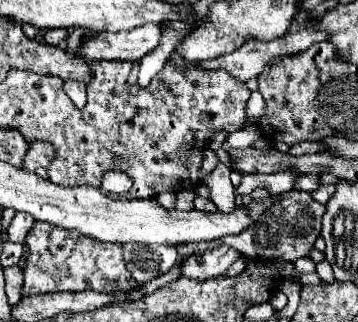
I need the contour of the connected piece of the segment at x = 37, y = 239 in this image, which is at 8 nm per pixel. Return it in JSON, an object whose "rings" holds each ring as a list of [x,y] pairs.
{"rings":[[[35,221],[29,235],[25,237],[27,257],[25,257],[25,285],[21,295],[39,295],[53,291],[129,291],[137,287],[137,281],[127,273],[121,245],[103,243],[81,233],[69,233],[69,229],[57,229],[57,225],[45,225],[45,221]]]}

